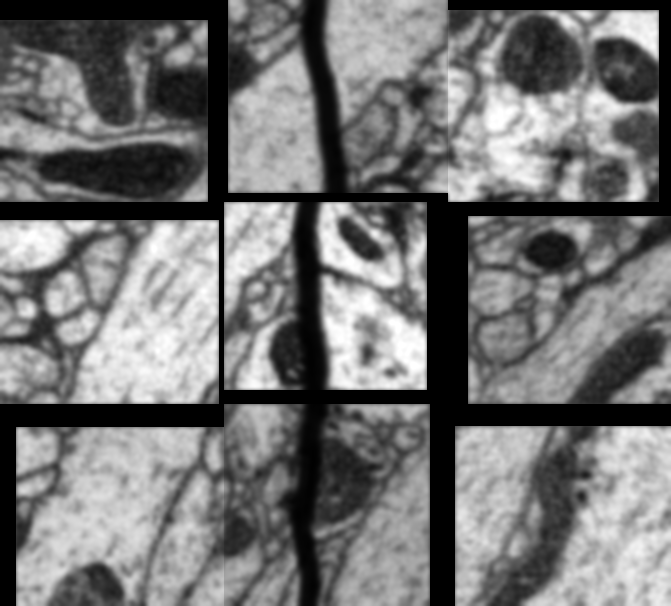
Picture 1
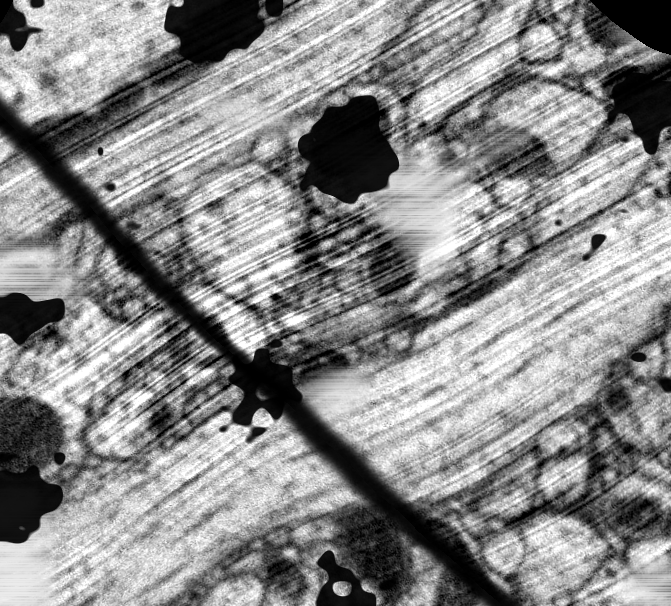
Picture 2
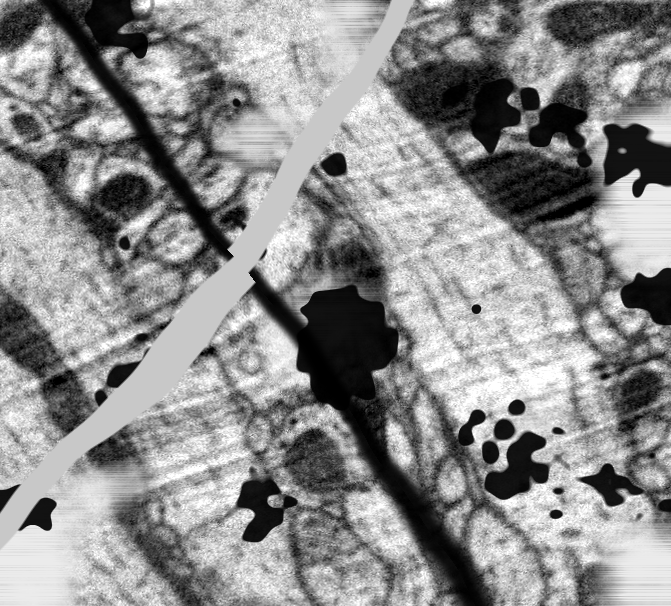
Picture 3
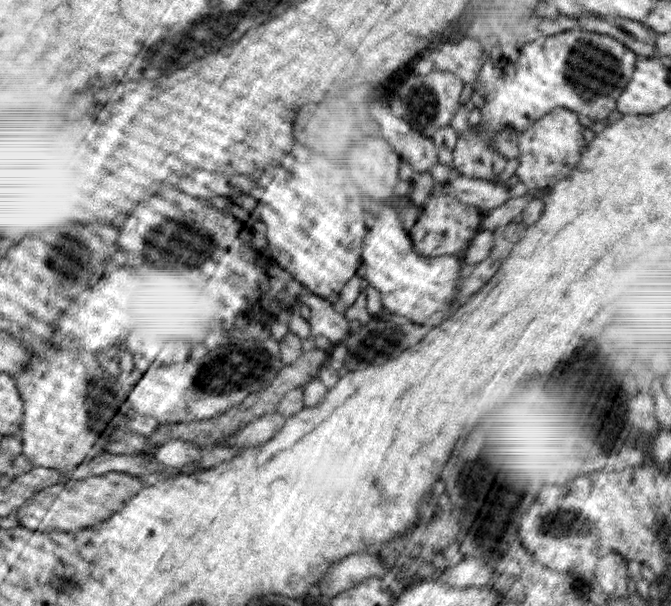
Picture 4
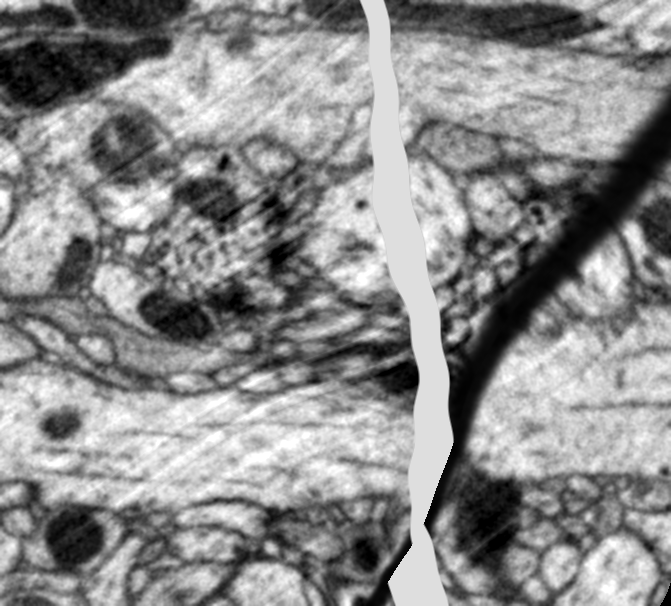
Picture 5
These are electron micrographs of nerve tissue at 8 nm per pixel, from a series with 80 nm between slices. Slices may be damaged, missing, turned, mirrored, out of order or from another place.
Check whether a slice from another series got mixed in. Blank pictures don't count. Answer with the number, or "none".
none

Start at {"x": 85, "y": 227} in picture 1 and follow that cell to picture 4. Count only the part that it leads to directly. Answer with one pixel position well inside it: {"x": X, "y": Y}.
{"x": 470, "y": 573}

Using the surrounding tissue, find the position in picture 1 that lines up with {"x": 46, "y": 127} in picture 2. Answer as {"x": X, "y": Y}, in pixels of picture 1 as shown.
{"x": 651, "y": 360}

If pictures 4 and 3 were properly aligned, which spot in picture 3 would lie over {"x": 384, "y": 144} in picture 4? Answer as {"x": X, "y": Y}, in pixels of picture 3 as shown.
{"x": 162, "y": 228}

